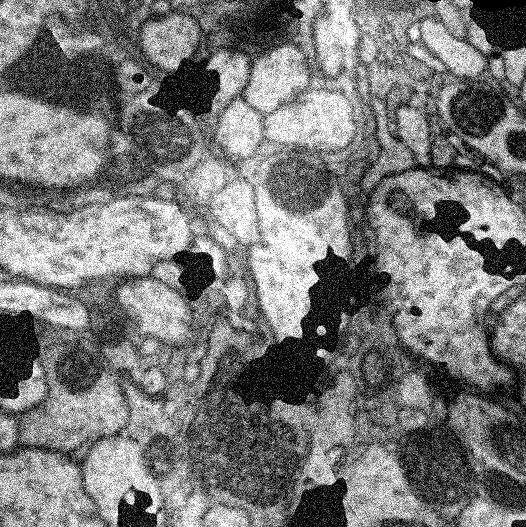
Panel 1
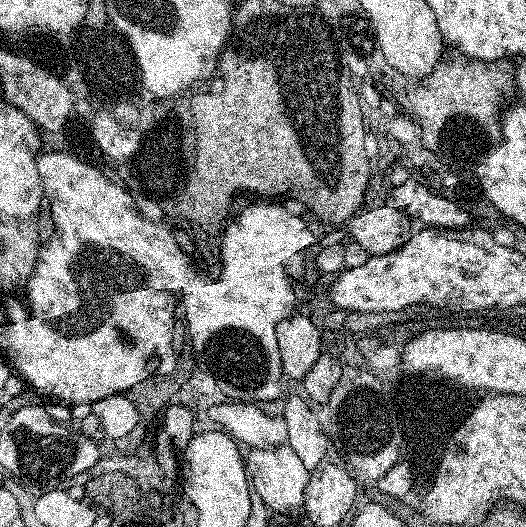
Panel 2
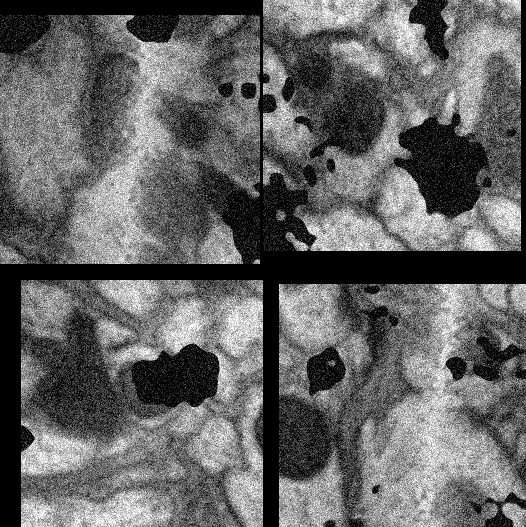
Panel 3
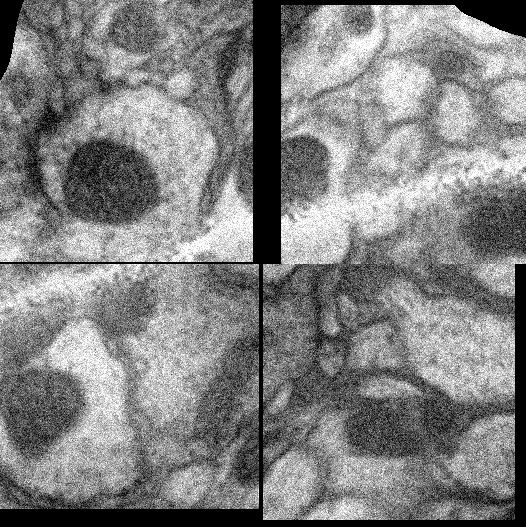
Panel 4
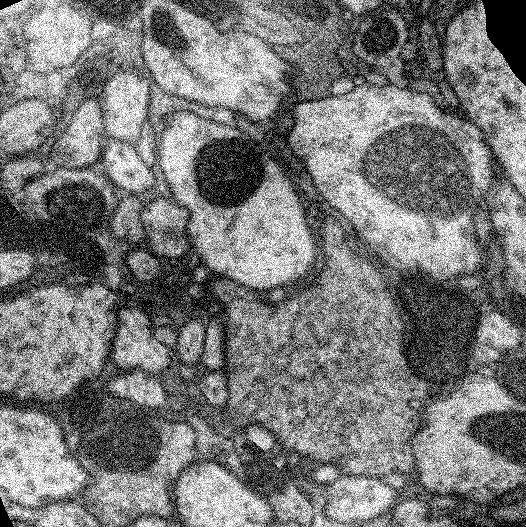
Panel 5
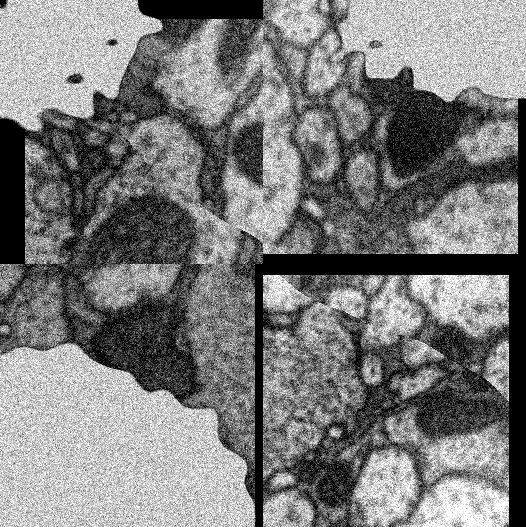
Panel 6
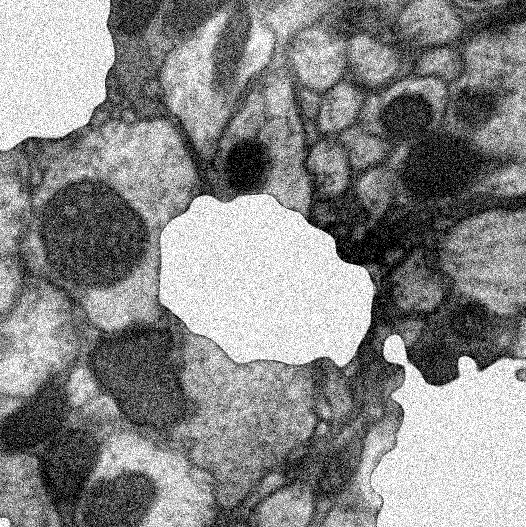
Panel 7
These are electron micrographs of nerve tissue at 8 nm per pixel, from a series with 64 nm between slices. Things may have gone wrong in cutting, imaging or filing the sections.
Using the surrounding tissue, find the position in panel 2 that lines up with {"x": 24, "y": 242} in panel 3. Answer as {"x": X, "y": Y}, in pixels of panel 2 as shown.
{"x": 274, "y": 13}

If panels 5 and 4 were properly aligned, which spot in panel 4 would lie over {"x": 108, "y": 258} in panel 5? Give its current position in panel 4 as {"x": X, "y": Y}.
{"x": 450, "y": 238}

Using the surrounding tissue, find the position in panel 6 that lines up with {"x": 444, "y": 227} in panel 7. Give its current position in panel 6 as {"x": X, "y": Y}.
{"x": 426, "y": 211}

